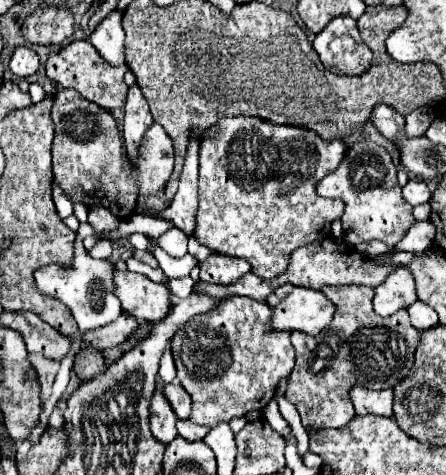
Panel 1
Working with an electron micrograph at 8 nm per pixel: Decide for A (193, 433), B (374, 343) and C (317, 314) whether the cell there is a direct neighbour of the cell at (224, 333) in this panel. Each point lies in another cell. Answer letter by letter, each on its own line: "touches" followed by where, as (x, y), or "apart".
A: touches (198, 423)
B: touches (294, 354)
C: touches (271, 326)

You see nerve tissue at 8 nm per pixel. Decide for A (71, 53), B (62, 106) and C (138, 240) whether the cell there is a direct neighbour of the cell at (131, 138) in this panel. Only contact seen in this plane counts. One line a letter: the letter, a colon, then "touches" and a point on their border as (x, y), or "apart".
A: touches (126, 96)
B: touches (139, 145)
C: apart

